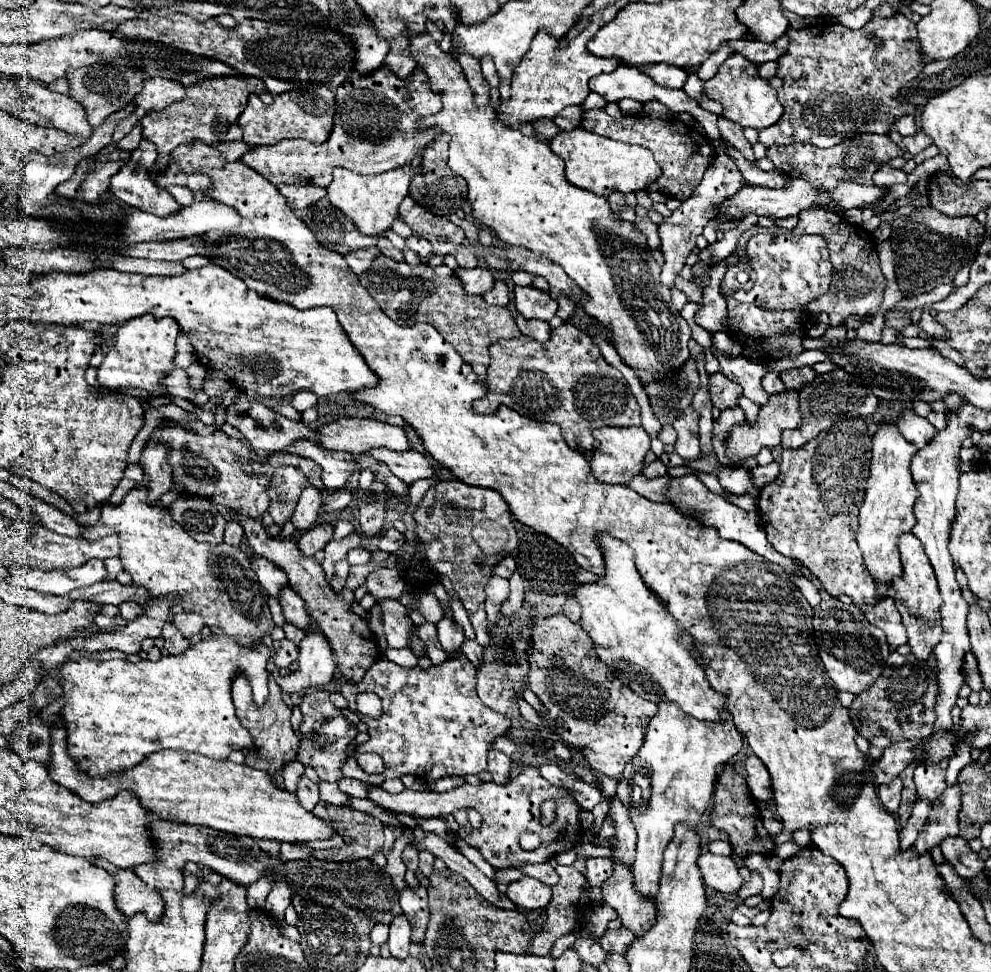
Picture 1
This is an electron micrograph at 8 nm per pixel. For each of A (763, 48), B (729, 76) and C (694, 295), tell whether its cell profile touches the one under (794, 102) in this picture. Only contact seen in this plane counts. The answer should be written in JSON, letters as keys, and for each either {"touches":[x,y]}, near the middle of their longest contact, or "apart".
{"A":{"touches":[782,55]},"B":{"touches":[780,116]},"C":"apart"}

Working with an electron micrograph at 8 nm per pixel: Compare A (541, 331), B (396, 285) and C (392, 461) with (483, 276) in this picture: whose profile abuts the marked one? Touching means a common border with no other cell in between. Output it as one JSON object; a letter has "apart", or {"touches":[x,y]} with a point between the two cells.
{"A":"apart","B":{"touches":[464,288]},"C":"apart"}

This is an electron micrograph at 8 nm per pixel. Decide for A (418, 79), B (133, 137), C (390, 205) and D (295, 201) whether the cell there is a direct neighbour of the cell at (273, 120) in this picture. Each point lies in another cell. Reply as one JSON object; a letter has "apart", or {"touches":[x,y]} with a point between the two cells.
{"A":{"touches":[304,138]},"B":"apart","C":"apart","D":"apart"}

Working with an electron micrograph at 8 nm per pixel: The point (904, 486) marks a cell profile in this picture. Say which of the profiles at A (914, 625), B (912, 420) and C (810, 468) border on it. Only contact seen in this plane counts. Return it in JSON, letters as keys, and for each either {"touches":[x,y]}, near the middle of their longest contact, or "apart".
{"A":{"touches":[899,556]},"B":{"touches":[904,436]},"C":{"touches":[857,524]}}

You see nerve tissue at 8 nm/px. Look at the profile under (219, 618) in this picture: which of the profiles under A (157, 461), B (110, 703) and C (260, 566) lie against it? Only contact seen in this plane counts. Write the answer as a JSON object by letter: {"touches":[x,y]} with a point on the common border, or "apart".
{"A":{"touches":[148,496]},"B":{"touches":[236,641]},"C":{"touches":[257,578]}}

